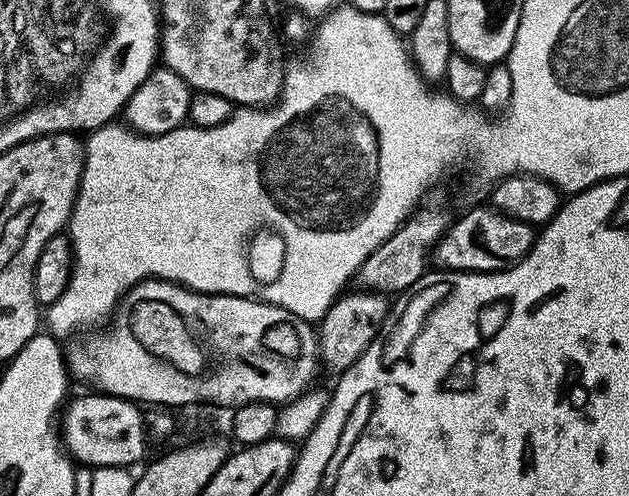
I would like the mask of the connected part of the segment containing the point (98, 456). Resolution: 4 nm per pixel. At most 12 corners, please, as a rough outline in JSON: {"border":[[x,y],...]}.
{"border":[[101,391],[73,398],[60,437],[79,466],[134,467],[143,410]]}

